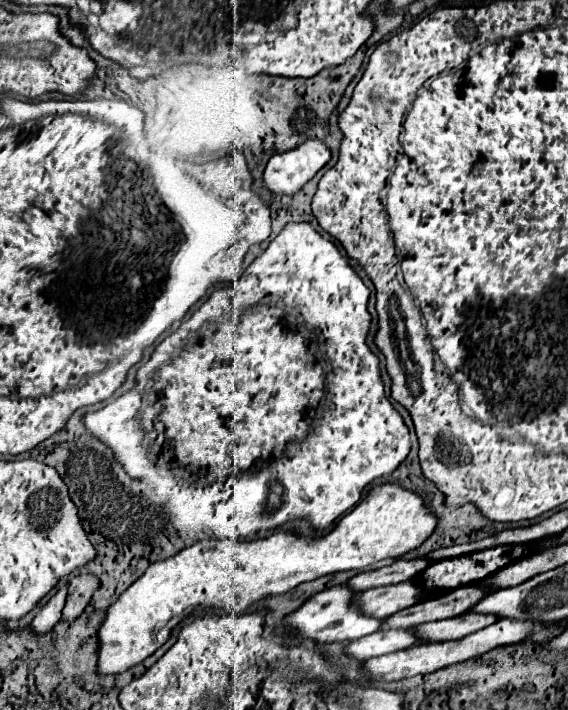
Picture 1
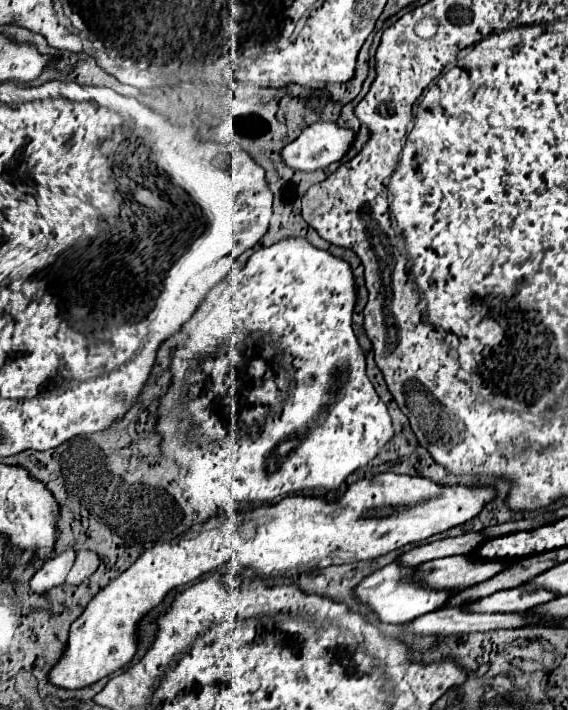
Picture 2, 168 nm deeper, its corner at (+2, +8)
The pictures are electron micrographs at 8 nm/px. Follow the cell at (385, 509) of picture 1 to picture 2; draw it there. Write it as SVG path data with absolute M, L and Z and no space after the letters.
M386 472L374 478L364 478L354 482L338 500L332 502L326 502L324 498L316 498L316 496L286 496L272 506L258 506L244 512L224 512L212 516L202 524L194 524L188 532L180 534L178 538L152 546L150 550L140 554L138 560L128 570L124 570L118 578L108 582L108 586L104 586L90 600L86 610L70 626L66 648L60 660L54 664L54 668L50 668L46 680L50 680L50 684L58 688L78 690L120 670L136 654L136 622L154 606L158 606L170 590L194 582L202 574L224 566L228 560L240 560L242 566L250 566L256 570L256 574L264 574L264 576L294 576L300 572L326 568L332 564L374 560L406 544L426 540L434 534L470 522L482 512L486 504L494 500L494 496L496 492L492 486L462 486L462 484L444 486L422 476L404 476L404 474Z

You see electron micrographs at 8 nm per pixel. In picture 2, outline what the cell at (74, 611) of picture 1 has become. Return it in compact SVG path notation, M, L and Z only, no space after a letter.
M78 550L76 552L76 562L74 562L72 570L68 572L66 582L68 584L80 584L84 578L88 578L90 574L96 572L98 564L100 564L100 558L98 558L96 552L92 552L92 550Z

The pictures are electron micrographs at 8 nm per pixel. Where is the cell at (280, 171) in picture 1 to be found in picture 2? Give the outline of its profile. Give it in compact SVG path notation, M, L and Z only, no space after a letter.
M316 122L282 150L282 158L294 170L328 168L348 154L354 138L356 132L336 122Z

